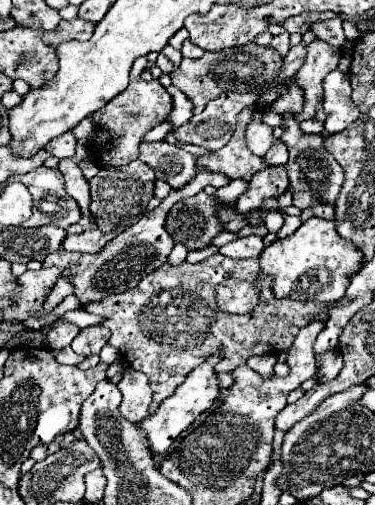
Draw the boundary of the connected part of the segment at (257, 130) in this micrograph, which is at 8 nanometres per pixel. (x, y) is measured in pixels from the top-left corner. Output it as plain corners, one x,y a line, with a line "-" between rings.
252,121
248,127
246,127
246,143
248,143
248,149
258,155
258,157
264,157
272,147
274,147
274,137
272,137
272,129
266,125
266,123
256,123

